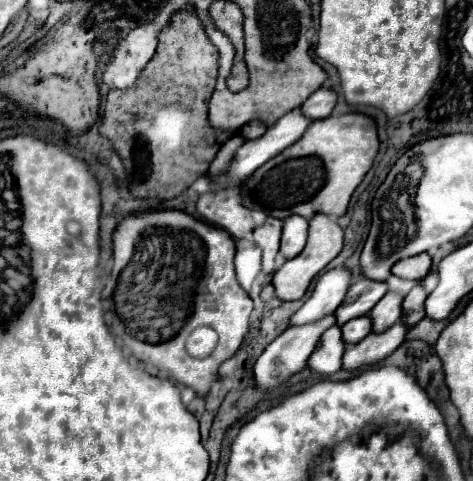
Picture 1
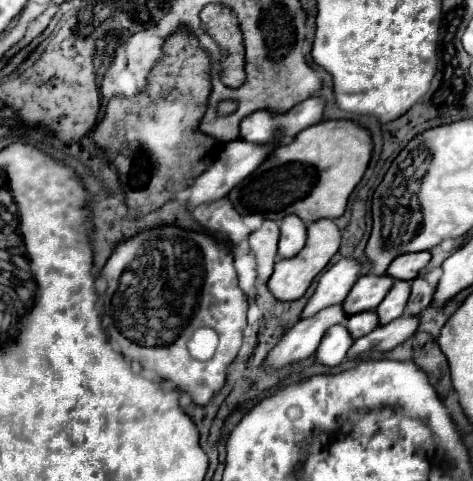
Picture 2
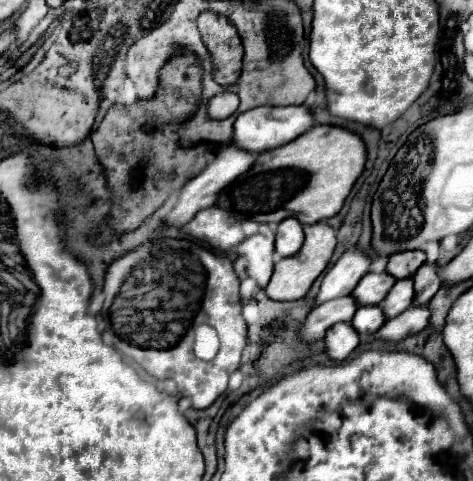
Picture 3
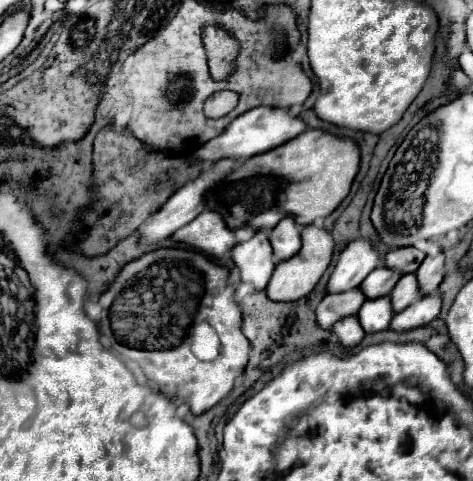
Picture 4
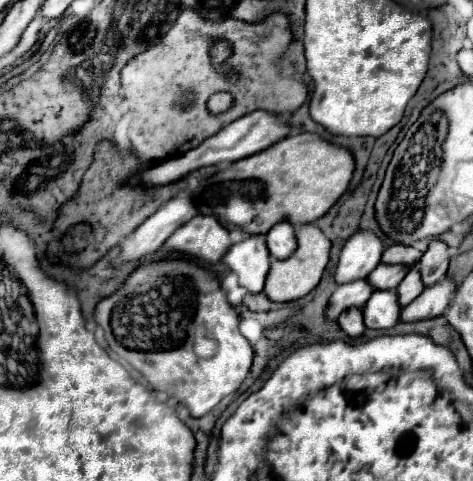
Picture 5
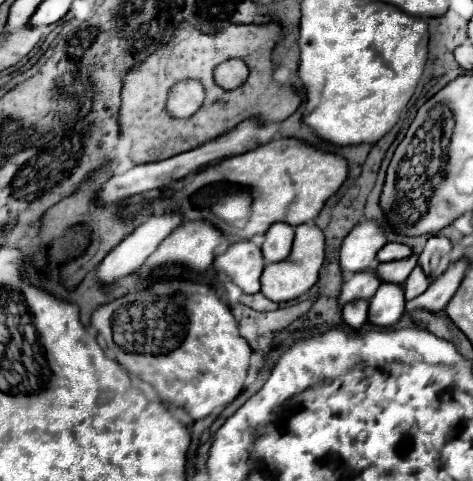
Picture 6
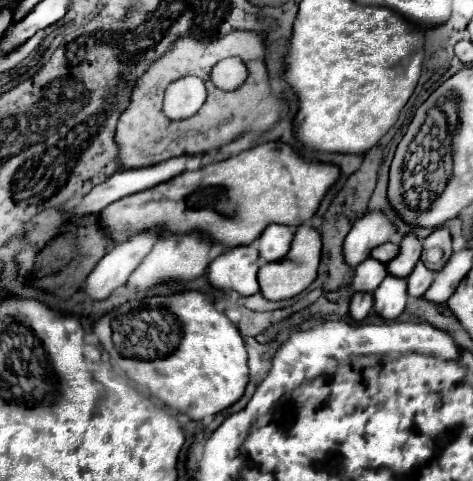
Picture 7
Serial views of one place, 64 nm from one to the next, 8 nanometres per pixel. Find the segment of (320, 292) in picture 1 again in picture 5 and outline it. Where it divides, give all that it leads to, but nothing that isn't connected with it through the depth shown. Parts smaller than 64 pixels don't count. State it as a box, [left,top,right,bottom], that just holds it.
[336,230,384,284]

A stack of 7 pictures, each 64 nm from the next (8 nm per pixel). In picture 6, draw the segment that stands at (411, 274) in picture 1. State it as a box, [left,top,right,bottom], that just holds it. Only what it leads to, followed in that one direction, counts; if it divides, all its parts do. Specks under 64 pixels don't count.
[376,242,410,262]

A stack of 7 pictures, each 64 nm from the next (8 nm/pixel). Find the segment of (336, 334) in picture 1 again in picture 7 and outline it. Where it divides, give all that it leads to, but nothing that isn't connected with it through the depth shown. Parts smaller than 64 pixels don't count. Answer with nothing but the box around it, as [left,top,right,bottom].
[350,292,374,320]

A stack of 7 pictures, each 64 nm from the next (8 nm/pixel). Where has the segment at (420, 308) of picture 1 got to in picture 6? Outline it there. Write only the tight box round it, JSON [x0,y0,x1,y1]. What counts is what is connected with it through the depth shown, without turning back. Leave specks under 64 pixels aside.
[418,234,452,276]

